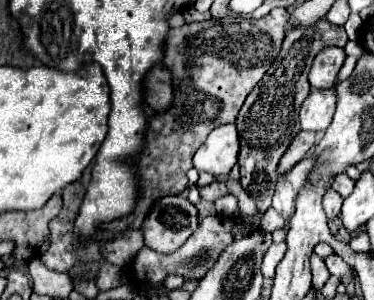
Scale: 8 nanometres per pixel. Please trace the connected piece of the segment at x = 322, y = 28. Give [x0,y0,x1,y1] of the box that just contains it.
[236,20,348,206]

